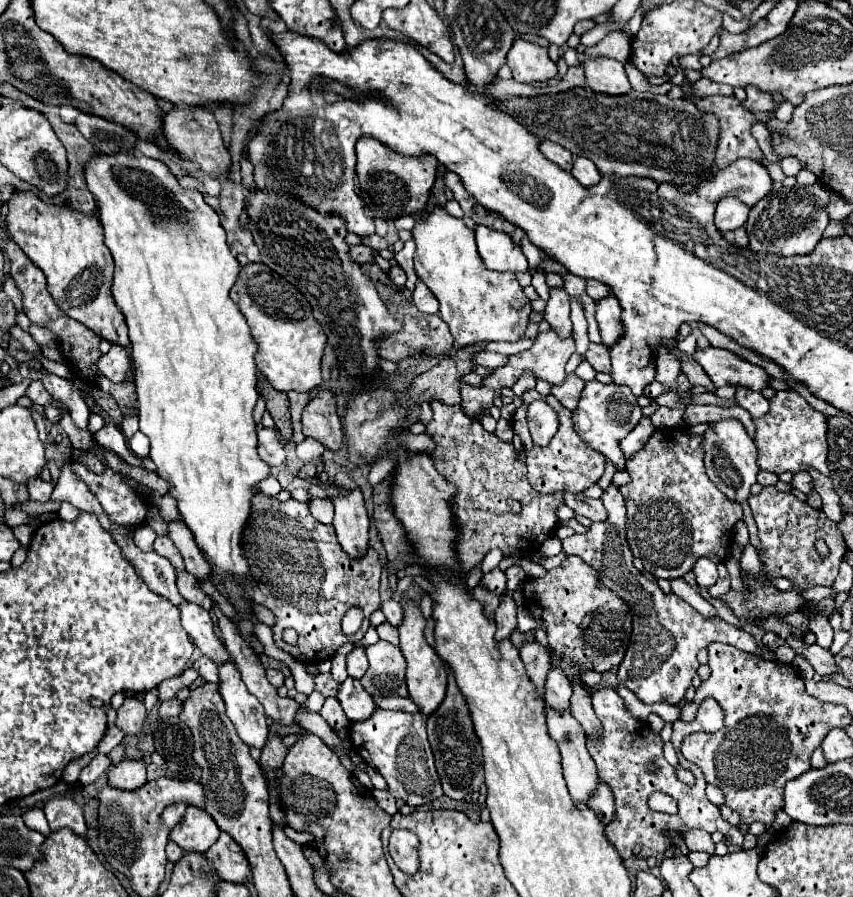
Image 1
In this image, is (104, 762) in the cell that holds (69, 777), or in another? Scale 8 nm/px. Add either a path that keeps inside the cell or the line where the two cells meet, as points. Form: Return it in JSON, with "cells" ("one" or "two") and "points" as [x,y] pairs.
{"cells":"two","points":[[78,784],[79,775],[82,773],[82,770],[87,766],[87,763],[90,763],[99,753]]}

